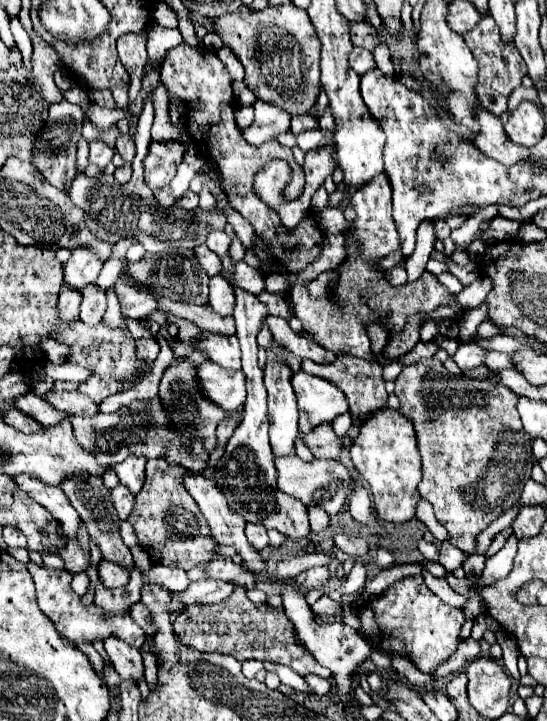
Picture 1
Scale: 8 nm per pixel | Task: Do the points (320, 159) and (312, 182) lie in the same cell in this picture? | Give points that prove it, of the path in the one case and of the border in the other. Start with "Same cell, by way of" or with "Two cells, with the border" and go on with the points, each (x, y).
Same cell, by way of (321, 171)

